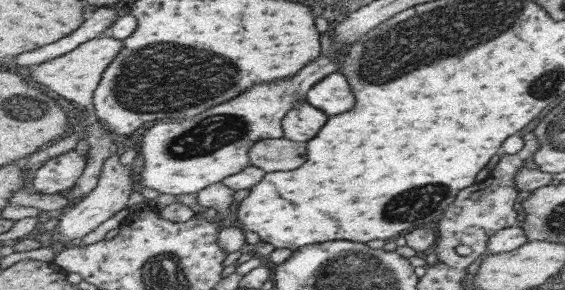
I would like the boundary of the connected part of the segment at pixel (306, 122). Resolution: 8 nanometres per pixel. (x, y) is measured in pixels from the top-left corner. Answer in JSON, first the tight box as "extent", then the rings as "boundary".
{"extent":[285,100,329,142],"boundary":[[[303,100],[299,108],[293,108],[293,112],[285,117],[285,134],[295,142],[309,142],[319,134],[327,120],[329,116],[323,110],[313,108],[309,102]]]}

